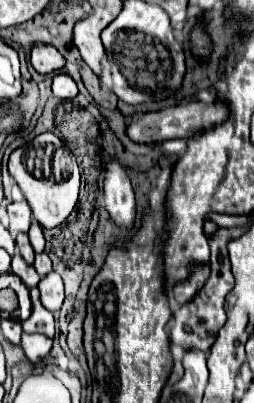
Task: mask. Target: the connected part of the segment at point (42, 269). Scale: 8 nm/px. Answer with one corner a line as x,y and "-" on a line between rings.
46,252
36,254
34,268
36,268
36,272
38,272
40,276
46,276
46,274
50,274
50,272
52,272
52,262
50,262
50,258
48,258
48,254
46,254

